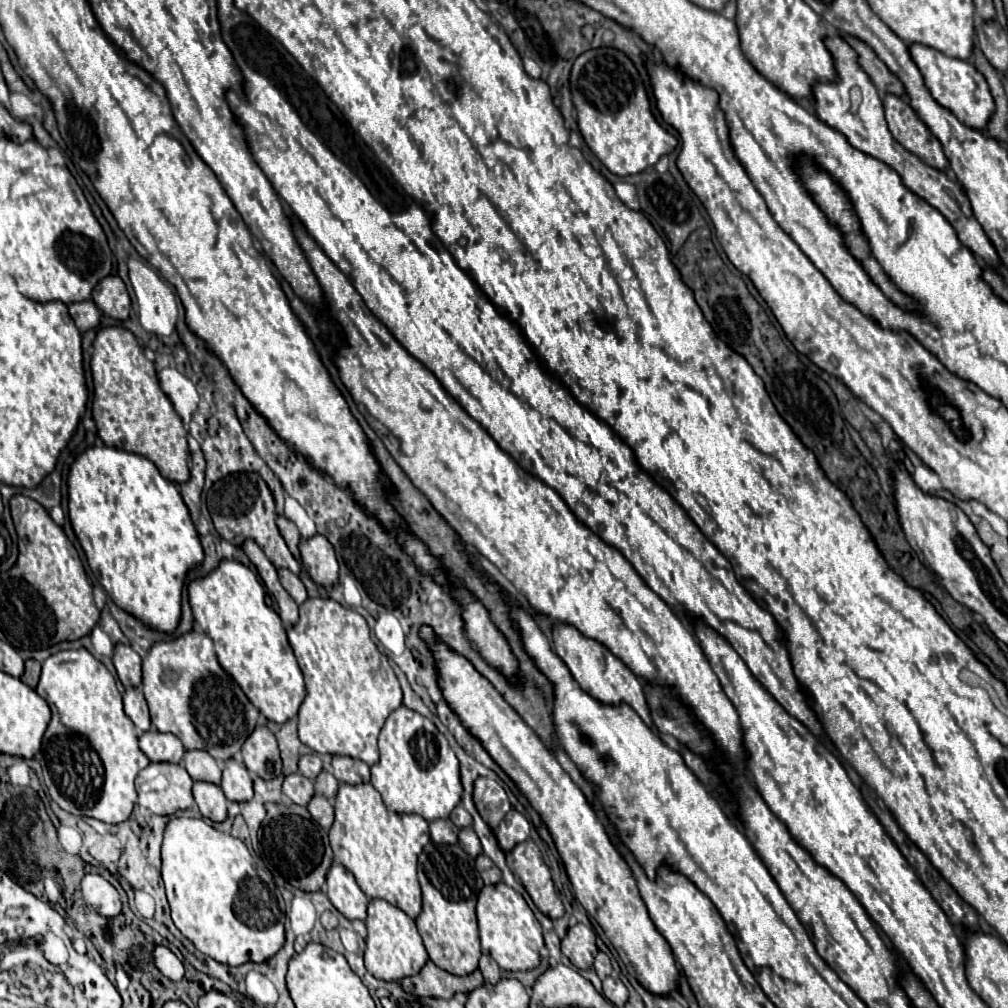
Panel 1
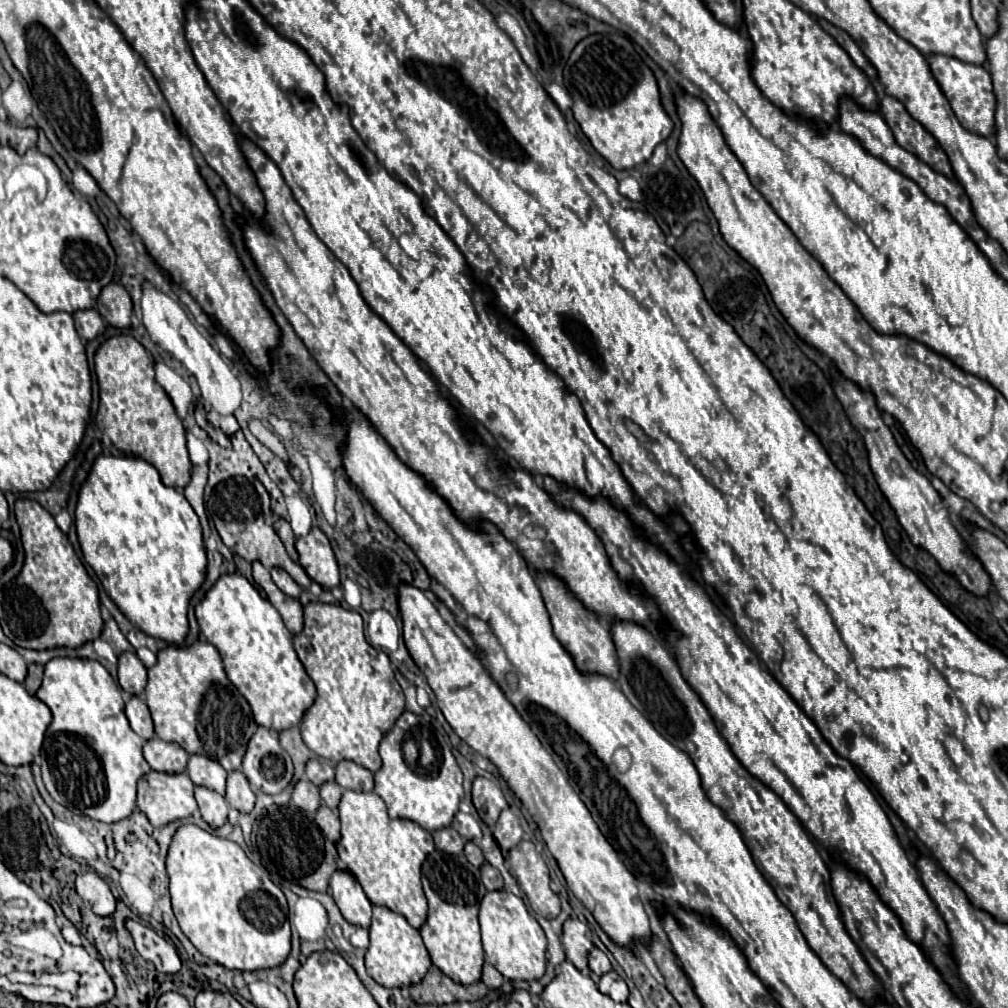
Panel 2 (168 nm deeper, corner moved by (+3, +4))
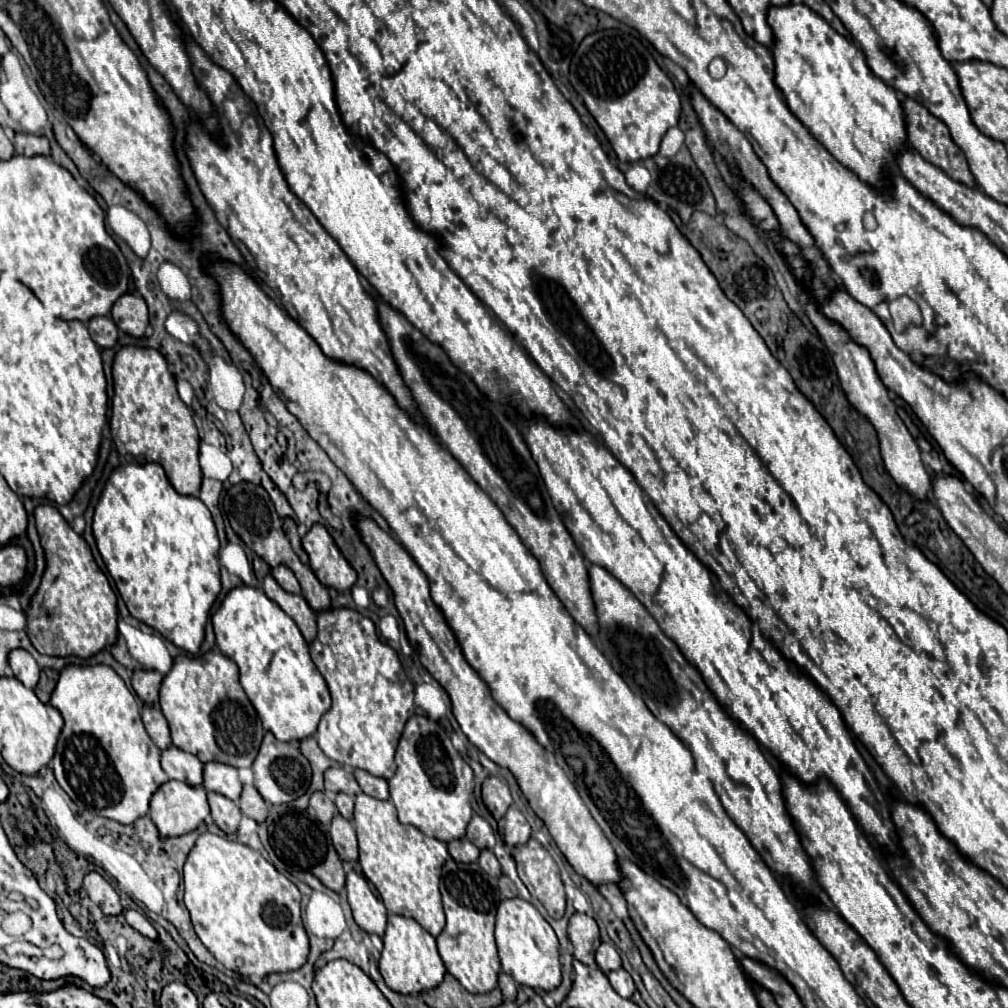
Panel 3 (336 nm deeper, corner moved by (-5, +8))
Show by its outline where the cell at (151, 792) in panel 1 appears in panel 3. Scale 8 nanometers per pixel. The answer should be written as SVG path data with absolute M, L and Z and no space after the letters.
M169 780L151 798L149 816L161 838L175 838L195 830L207 816L209 804L203 786Z

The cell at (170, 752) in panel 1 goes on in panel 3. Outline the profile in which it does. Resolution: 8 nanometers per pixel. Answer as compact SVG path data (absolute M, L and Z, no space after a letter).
M171 746L161 752L161 766L171 780L179 780L189 786L203 784L203 764L189 752Z

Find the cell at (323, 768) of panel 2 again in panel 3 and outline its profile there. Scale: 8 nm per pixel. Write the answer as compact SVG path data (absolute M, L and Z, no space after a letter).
M341 766L329 768L325 772L325 790L343 792L343 794L351 794L351 796L357 796L361 792L353 772L347 768L341 768Z

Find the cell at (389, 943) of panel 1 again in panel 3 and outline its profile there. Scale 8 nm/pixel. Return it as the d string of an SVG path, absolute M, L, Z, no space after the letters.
M389 914L387 932L383 936L383 952L379 960L379 972L385 978L385 984L399 994L419 994L423 990L431 990L443 982L445 964L437 952L435 938L421 928L413 918Z

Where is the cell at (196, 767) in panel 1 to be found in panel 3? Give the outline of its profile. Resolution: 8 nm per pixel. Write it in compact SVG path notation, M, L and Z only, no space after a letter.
M207 762L205 764L203 786L211 792L227 796L233 802L237 802L239 794L241 794L241 780L237 776L237 768L221 764L221 762Z

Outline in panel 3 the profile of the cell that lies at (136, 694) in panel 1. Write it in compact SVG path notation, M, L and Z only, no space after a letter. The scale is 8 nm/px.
M145 706L143 708L143 724L145 724L151 740L161 750L167 750L167 746L171 746L171 734L169 734L167 720L157 706Z

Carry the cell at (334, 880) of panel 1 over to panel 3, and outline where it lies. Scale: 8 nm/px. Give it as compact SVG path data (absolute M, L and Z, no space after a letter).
M351 870L347 874L347 898L357 926L367 934L383 936L387 926L387 910L379 892L361 872Z

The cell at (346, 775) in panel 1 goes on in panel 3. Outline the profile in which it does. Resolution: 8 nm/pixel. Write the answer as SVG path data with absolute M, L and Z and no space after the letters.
M355 770L353 774L355 774L357 784L361 786L361 790L367 796L373 796L373 798L379 798L379 800L389 800L389 788L387 788L387 780L385 778L371 776L365 770Z

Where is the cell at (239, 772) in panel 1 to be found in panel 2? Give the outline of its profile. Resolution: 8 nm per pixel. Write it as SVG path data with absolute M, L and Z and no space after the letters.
M239 770L229 772L229 776L227 776L225 800L229 802L231 808L235 808L235 810L239 810L239 812L251 812L251 810L253 810L255 792L251 790L247 778L245 778Z

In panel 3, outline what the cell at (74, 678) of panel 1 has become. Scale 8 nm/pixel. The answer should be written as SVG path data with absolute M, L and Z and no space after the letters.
M105 664L87 668L67 666L61 670L59 682L53 690L51 706L57 708L65 720L51 768L59 786L69 794L69 798L79 808L95 812L97 816L117 820L121 824L133 824L137 818L145 816L153 792L169 778L159 764L161 750L153 744L141 722L141 704L137 696L129 692L119 674Z

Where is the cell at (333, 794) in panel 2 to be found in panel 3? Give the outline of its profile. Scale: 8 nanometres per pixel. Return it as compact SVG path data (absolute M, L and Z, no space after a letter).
M337 794L337 810L339 814L345 818L345 820L351 820L353 818L353 806L355 806L355 798L353 796L347 796L347 794Z

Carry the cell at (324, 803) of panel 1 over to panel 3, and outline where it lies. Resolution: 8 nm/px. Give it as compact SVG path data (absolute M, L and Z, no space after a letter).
M337 814L331 822L331 838L333 838L333 846L339 854L341 860L357 864L359 858L359 846L357 846L357 836L355 836L355 828L349 820L345 820L341 814Z

